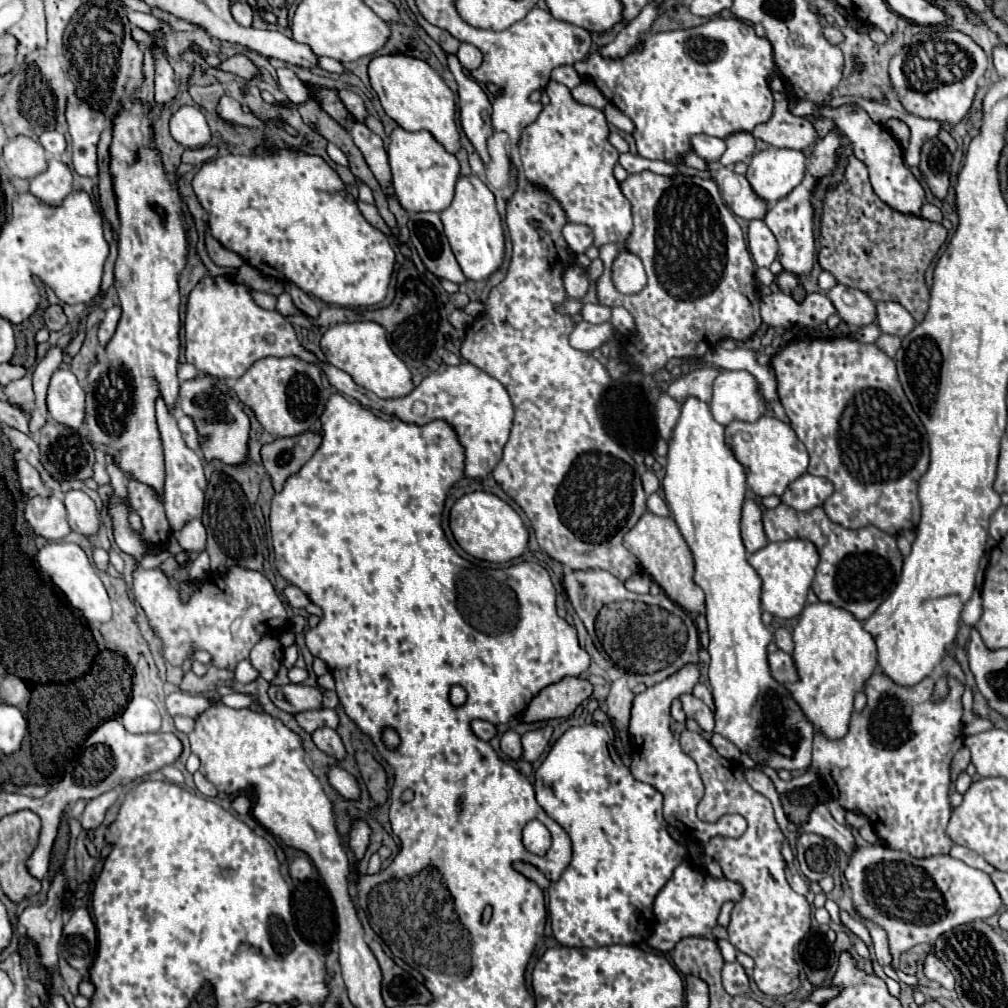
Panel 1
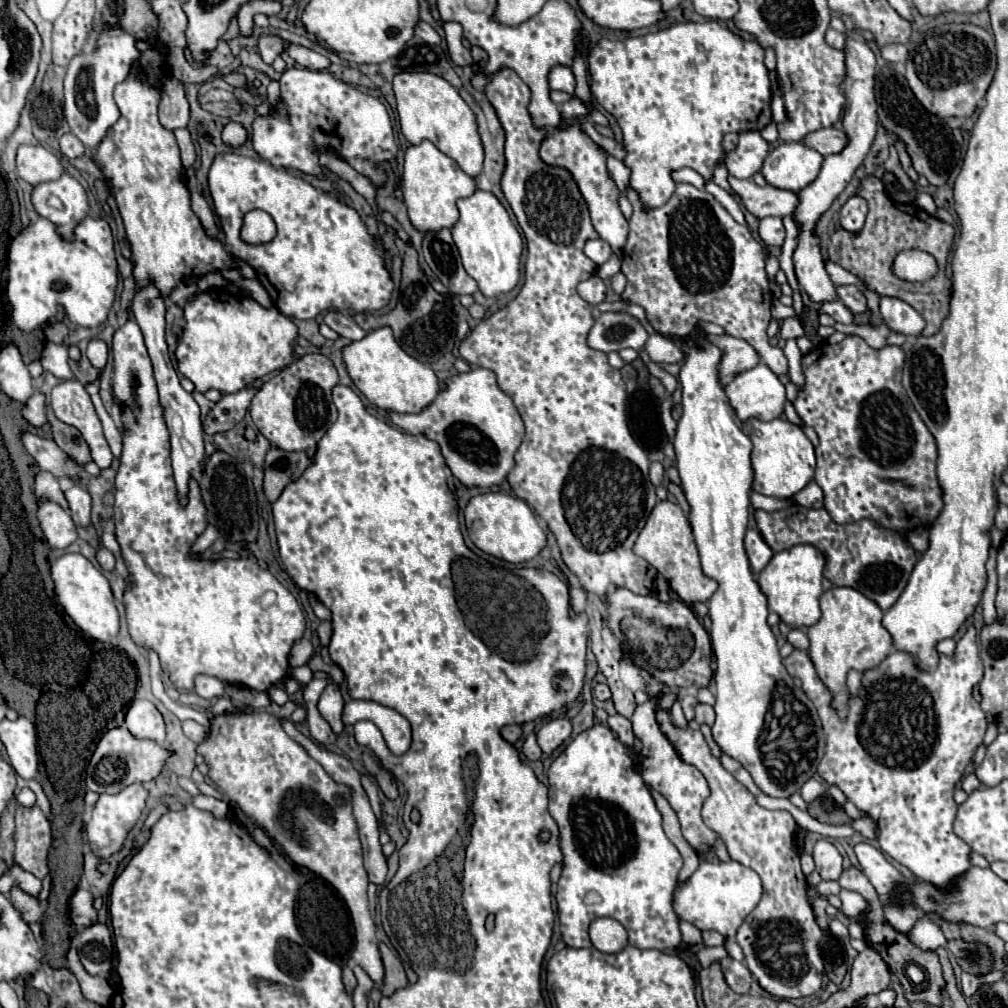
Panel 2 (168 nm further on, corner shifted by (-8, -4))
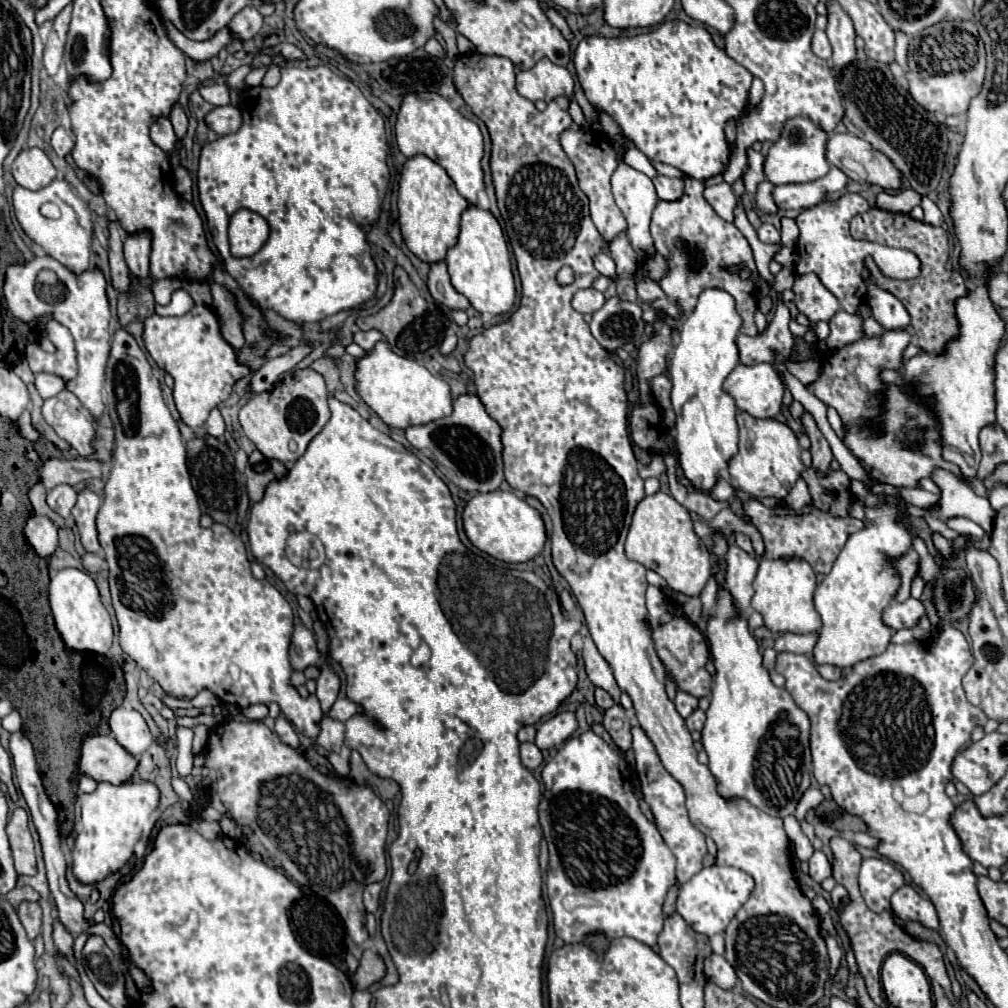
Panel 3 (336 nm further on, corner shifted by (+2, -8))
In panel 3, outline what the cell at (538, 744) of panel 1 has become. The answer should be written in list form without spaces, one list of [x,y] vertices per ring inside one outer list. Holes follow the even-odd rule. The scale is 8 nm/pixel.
[[[561,712],[557,716],[553,716],[551,720],[543,722],[537,728],[537,736],[535,736],[535,744],[541,750],[549,750],[553,746],[563,744],[577,728],[577,720],[573,712]]]

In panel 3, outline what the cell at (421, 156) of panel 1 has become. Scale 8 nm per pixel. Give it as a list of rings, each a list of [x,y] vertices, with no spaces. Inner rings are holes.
[[[417,154],[403,164],[399,190],[397,190],[397,208],[399,208],[399,226],[407,248],[425,262],[443,260],[447,248],[457,242],[459,218],[469,202],[457,192],[449,174],[431,158]]]

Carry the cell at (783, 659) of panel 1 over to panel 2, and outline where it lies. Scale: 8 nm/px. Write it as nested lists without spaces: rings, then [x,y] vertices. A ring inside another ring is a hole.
[[[969,626],[963,638],[957,640],[953,656],[941,654],[935,670],[919,670],[913,654],[893,650],[877,668],[863,672],[863,688],[857,696],[849,696],[849,712],[845,720],[841,720],[837,710],[831,708],[833,694],[821,682],[805,650],[793,650],[783,664],[791,676],[801,678],[803,692],[815,704],[827,734],[825,756],[817,766],[819,776],[827,784],[837,784],[861,812],[875,820],[877,842],[885,854],[907,866],[923,882],[929,882],[939,890],[951,890],[955,880],[971,868],[971,848],[953,832],[953,820],[957,814],[953,790],[961,780],[965,766],[975,756],[977,746],[983,742],[989,724],[969,688],[977,686],[983,678],[983,662],[977,652],[977,630]],[[919,686],[935,688],[919,696]]]

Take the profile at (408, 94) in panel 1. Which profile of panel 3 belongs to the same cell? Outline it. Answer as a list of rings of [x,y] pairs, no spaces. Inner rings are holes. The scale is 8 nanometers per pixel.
[[[411,92],[405,94],[401,100],[395,134],[397,146],[407,158],[417,154],[429,156],[447,170],[459,194],[465,196],[471,204],[477,204],[477,192],[483,190],[483,136],[475,122],[467,120],[459,110],[449,104],[449,100],[445,100],[437,92]]]

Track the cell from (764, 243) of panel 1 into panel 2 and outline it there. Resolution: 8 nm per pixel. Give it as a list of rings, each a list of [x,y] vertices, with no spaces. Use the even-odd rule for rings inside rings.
[[[763,218],[759,224],[759,234],[765,244],[781,246],[785,240],[785,228],[781,218]]]

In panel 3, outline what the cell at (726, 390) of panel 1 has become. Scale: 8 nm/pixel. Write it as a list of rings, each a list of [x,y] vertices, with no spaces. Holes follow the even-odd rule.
[[[771,364],[737,366],[723,384],[741,412],[753,418],[775,418],[781,410],[783,384]]]

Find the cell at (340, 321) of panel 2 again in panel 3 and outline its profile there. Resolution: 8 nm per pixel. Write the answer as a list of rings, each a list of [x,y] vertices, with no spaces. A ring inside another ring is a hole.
[[[359,330],[359,332],[353,334],[353,342],[359,344],[363,350],[371,350],[377,340],[383,340],[383,334],[377,332],[377,330],[369,330],[369,332],[361,332]]]

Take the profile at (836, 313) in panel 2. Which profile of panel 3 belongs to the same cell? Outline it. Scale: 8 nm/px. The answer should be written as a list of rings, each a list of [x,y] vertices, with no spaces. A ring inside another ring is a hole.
[[[839,310],[833,320],[829,320],[831,326],[831,334],[825,340],[825,346],[835,350],[841,348],[845,344],[857,342],[863,338],[863,328],[861,328],[861,316],[859,314],[849,314],[845,310]]]

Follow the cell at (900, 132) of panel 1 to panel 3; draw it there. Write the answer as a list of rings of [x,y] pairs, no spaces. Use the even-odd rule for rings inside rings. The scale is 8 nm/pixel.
[[[903,188],[899,192],[889,193],[881,190],[876,197],[876,206],[889,210],[889,212],[903,212],[909,214],[921,202],[921,196],[913,188]]]

